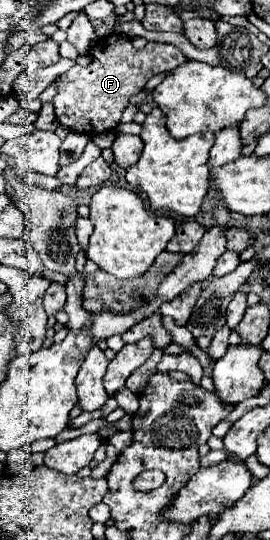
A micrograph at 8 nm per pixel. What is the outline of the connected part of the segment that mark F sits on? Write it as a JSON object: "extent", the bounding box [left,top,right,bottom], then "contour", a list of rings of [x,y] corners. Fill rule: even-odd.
{"extent":[53,34,187,136],"contour":[[[111,34],[97,40],[91,46],[89,56],[89,66],[73,66],[59,76],[59,92],[53,98],[57,120],[65,128],[87,136],[115,130],[123,110],[129,106],[129,100],[145,88],[151,76],[159,72],[169,72],[187,60],[175,46],[169,44],[149,42],[143,50],[135,50],[125,34]]]}

